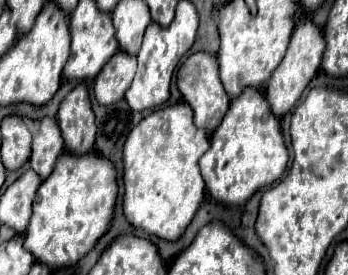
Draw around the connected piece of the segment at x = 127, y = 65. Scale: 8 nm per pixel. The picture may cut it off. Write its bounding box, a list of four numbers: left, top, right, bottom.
[93,49,137,105]

